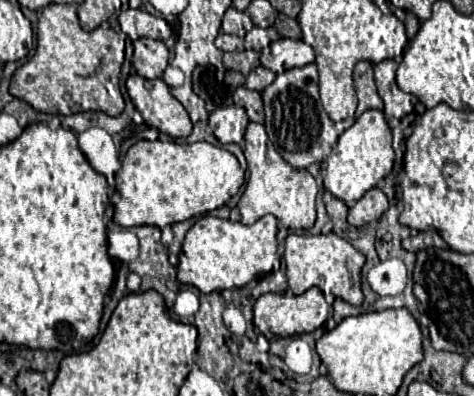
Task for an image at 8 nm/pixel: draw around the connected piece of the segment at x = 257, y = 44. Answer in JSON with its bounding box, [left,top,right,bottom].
[246,26,278,52]

